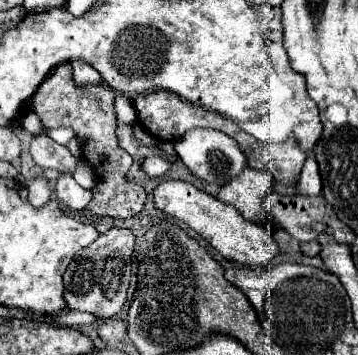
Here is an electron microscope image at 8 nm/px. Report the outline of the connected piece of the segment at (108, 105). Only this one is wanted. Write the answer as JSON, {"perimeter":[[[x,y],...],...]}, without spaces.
{"perimeter":[[[59,65],[33,95],[33,111],[41,117],[45,127],[71,127],[81,141],[81,157],[95,171],[97,185],[91,189],[93,199],[87,211],[97,217],[129,219],[135,217],[145,205],[145,189],[127,181],[127,169],[131,167],[131,155],[117,143],[117,119],[113,111],[115,93],[103,85],[77,87],[71,77],[71,65]]]}

